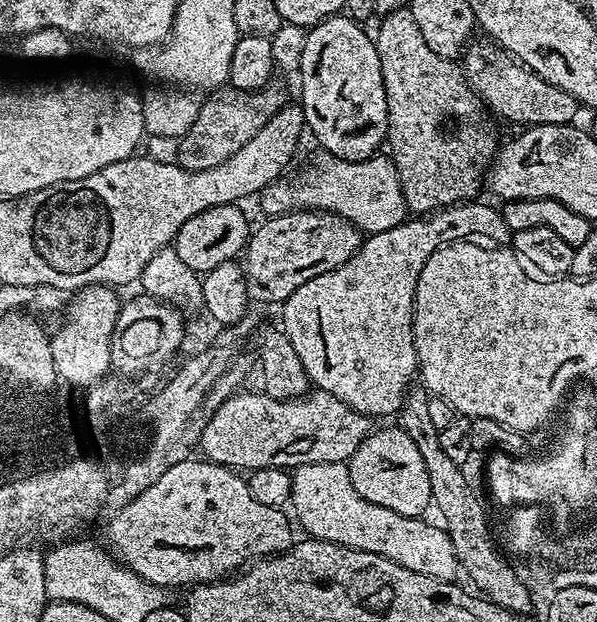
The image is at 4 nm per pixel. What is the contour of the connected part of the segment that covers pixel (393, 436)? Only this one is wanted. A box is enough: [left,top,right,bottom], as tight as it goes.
[346,429,433,518]

